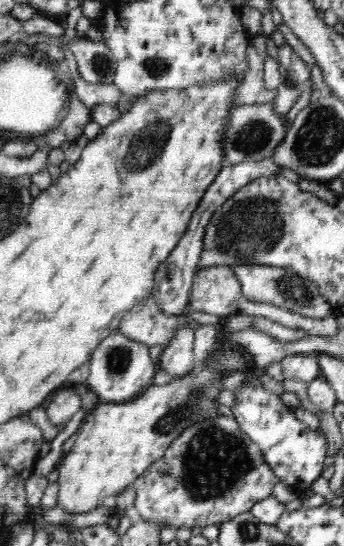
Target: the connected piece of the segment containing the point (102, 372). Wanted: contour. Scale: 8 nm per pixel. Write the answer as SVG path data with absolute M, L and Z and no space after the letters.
M116 328L91 353L90 373L86 385L98 394L101 403L122 403L135 398L148 386L153 384L158 363L150 357L150 346L122 336L120 328Z

